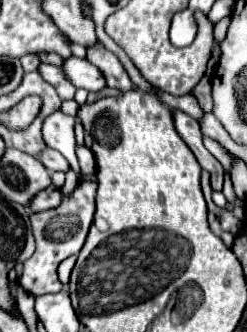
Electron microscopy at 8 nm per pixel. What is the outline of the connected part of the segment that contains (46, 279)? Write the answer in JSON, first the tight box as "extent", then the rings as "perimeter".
{"extent":[21,182,97,296],"perimeter":[[[81,182],[77,186],[73,198],[63,198],[61,206],[47,210],[47,212],[35,212],[31,216],[31,226],[33,226],[37,250],[29,260],[25,260],[23,278],[21,278],[21,284],[29,294],[33,294],[33,296],[55,294],[63,288],[63,284],[57,276],[57,266],[67,256],[79,254],[79,250],[83,248],[89,226],[93,222],[93,214],[95,214],[95,194],[97,194],[95,182]]]}

